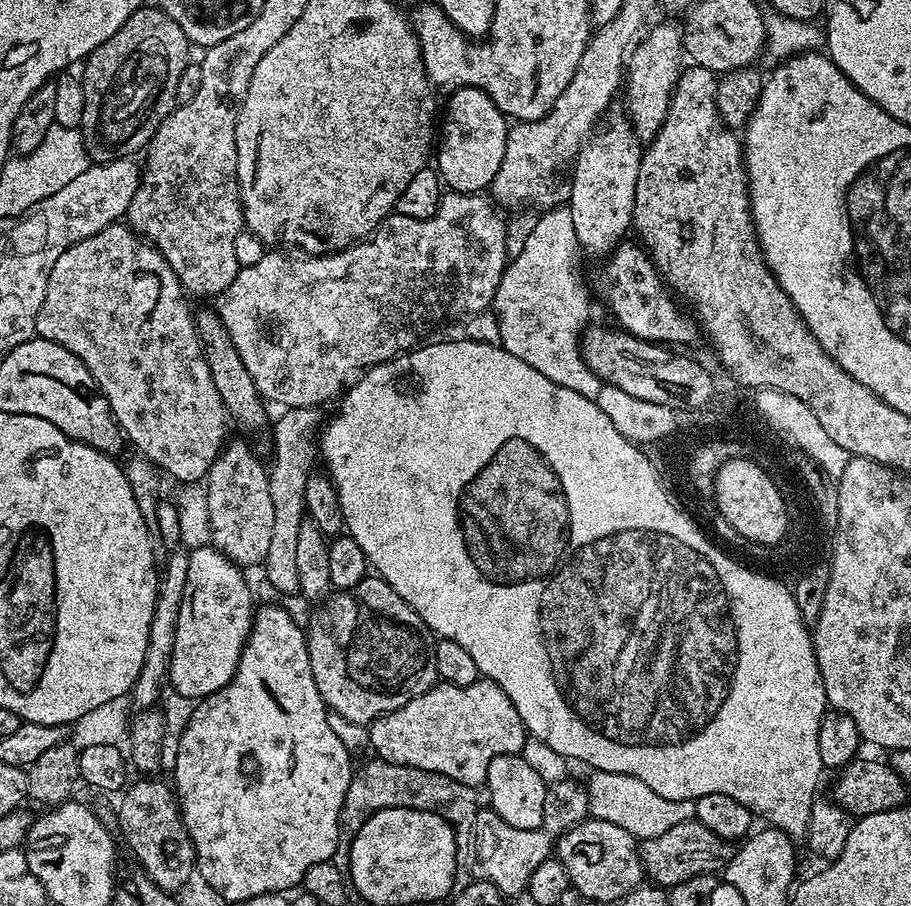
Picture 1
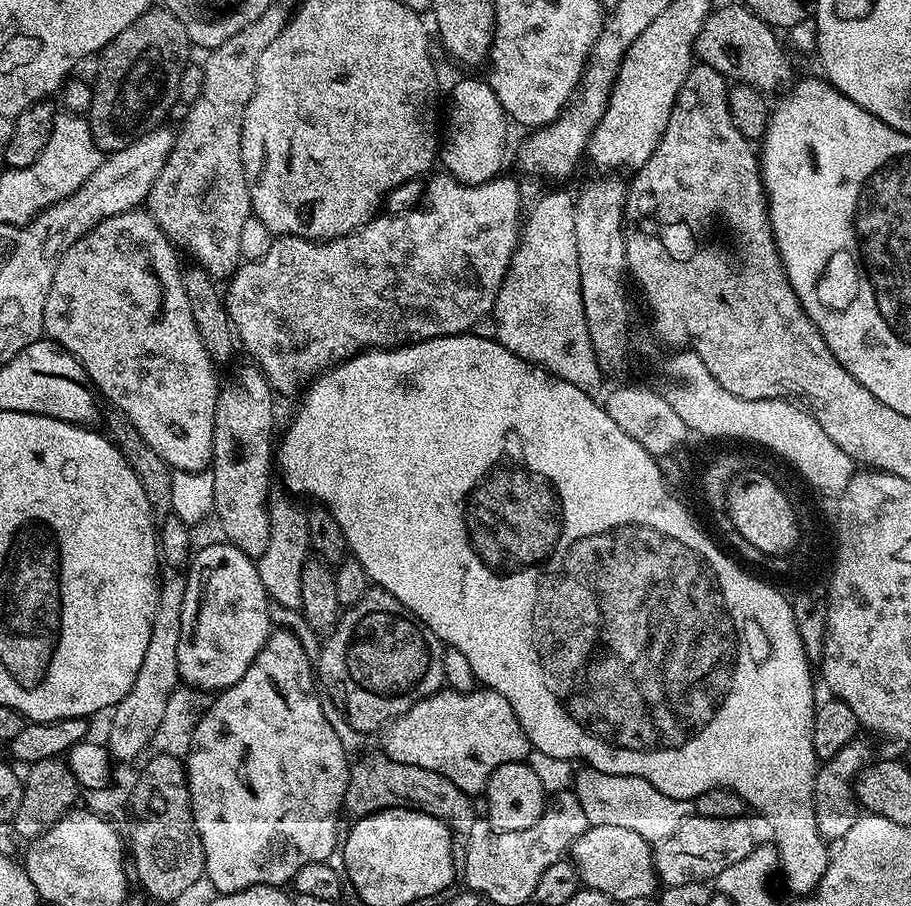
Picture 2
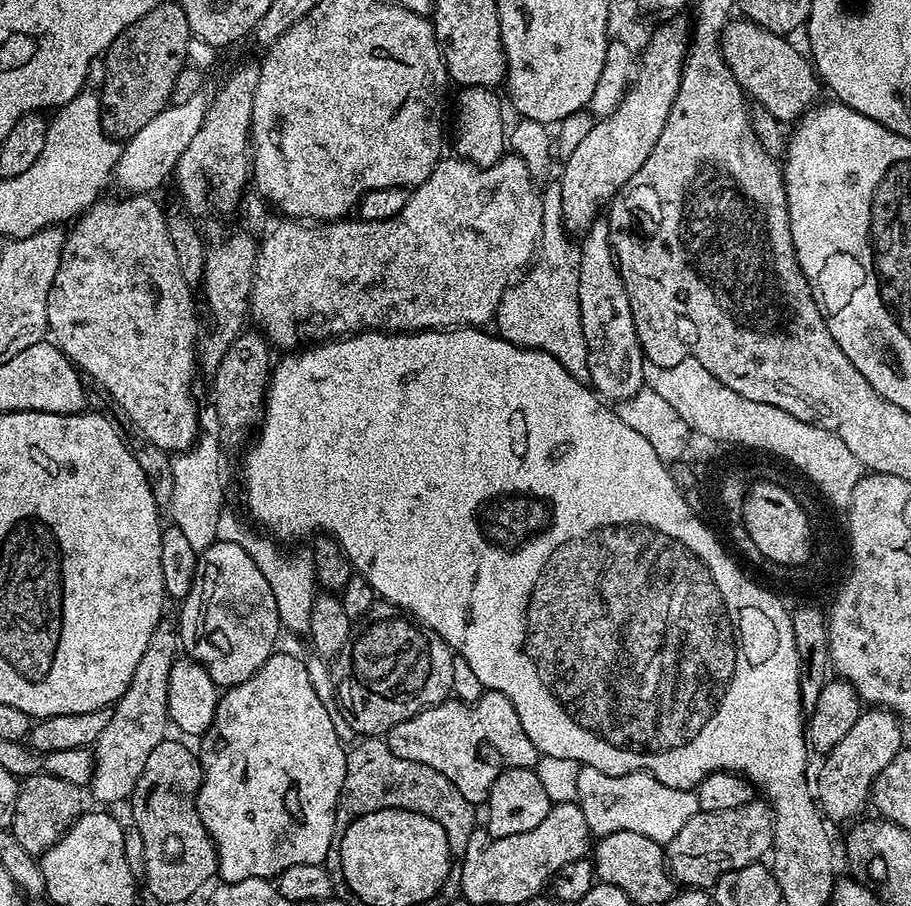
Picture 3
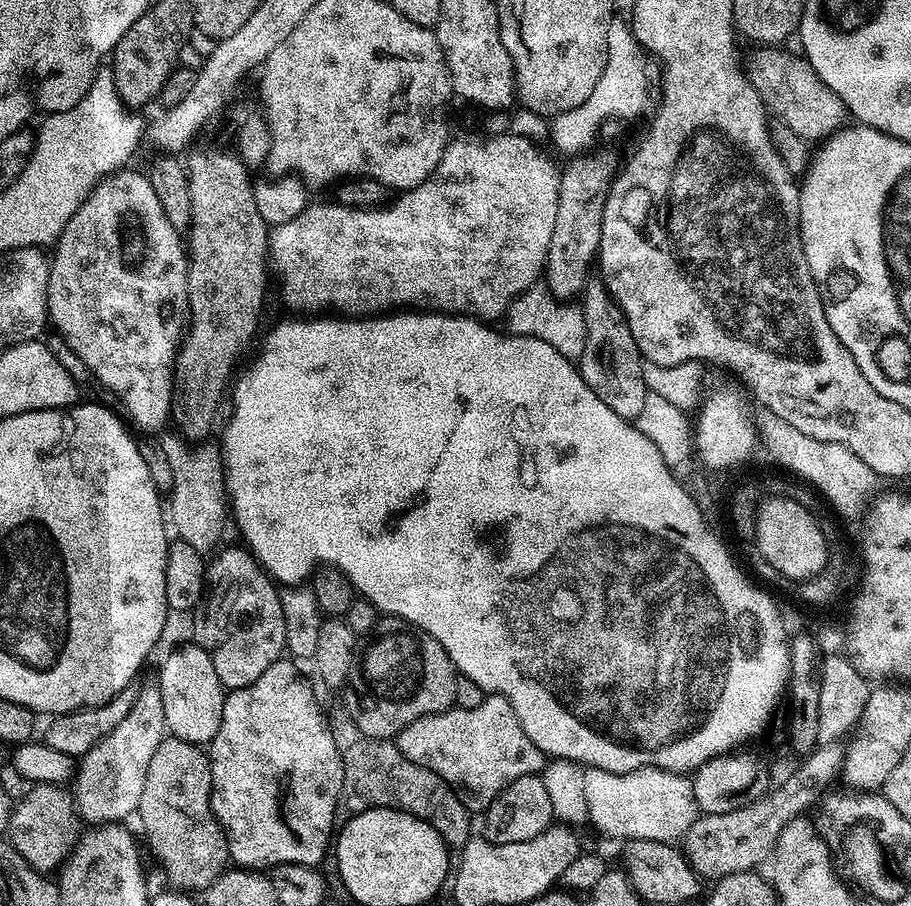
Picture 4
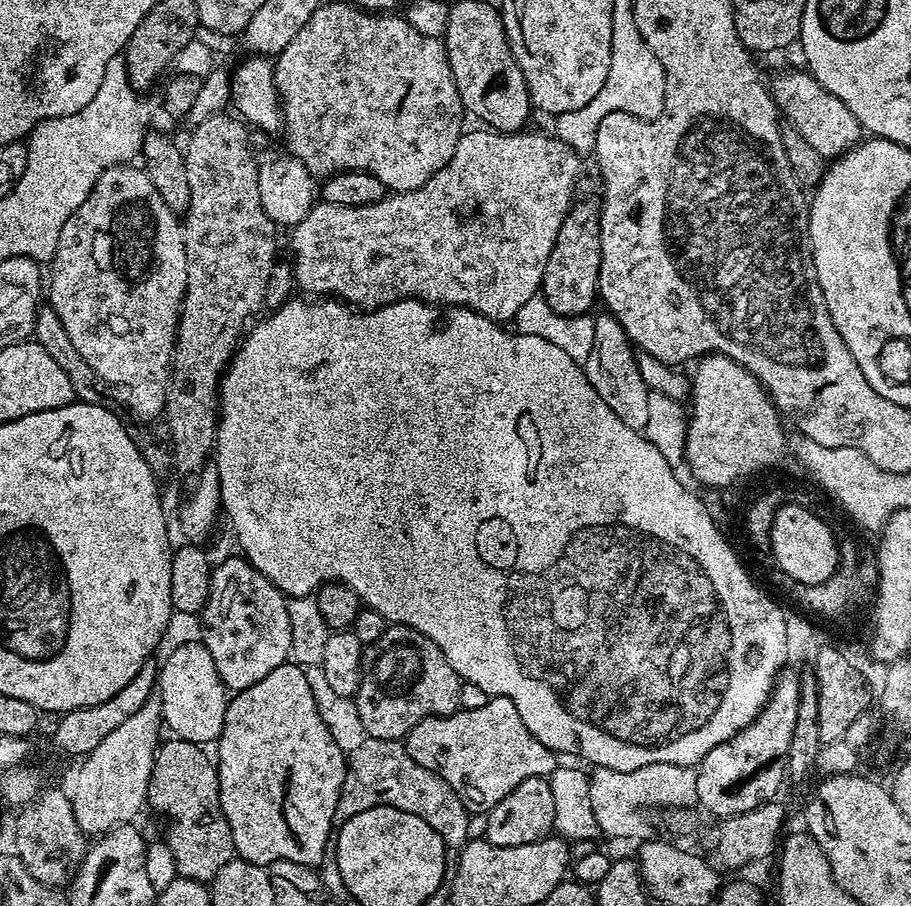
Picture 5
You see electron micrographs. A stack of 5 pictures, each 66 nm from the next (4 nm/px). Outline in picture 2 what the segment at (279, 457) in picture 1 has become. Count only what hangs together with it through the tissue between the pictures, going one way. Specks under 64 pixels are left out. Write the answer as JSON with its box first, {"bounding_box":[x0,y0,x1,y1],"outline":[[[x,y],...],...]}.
{"bounding_box":[256,495,310,609],"outline":[[[287,495],[271,501],[268,509],[270,518],[270,542],[266,542],[266,550],[256,560],[258,578],[268,591],[269,601],[273,605],[281,604],[281,609],[299,609],[302,602],[302,566],[310,559],[308,546],[308,514],[299,508]]]}

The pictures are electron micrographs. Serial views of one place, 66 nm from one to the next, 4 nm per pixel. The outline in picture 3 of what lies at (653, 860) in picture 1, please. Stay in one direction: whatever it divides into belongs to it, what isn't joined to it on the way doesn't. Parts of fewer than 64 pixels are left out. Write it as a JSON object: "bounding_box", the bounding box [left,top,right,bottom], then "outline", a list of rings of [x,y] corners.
{"bounding_box":[666,798,772,890],"outline":[[[753,798],[746,806],[737,806],[735,810],[699,811],[694,814],[682,830],[666,844],[666,859],[668,870],[677,885],[708,890],[718,882],[718,878],[722,878],[722,874],[730,874],[730,870],[742,870],[742,866],[763,861],[769,855],[771,846],[772,809],[763,799]]]}

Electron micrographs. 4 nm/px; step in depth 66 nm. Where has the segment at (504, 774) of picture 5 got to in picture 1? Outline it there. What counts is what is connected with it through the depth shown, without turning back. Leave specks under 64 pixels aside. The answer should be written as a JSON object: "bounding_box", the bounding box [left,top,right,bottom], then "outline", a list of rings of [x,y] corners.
{"bounding_box":[368,678,525,789],"outline":[[[483,678],[461,688],[437,682],[426,694],[410,698],[406,706],[380,716],[368,728],[368,743],[379,759],[446,774],[475,789],[487,781],[490,762],[502,754],[523,753],[525,739],[514,702],[495,682]]]}

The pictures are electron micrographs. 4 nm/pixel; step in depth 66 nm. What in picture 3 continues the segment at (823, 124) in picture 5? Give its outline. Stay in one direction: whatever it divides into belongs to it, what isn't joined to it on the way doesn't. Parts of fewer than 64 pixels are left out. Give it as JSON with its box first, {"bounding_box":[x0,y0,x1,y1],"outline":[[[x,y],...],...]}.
{"bounding_box":[720,18,822,122],"outline":[[[732,18],[720,31],[720,53],[740,87],[755,103],[766,106],[766,110],[770,110],[770,114],[782,122],[795,122],[821,99],[822,84],[811,59],[803,51],[800,53],[788,40],[791,39],[753,24],[751,20]]]}

